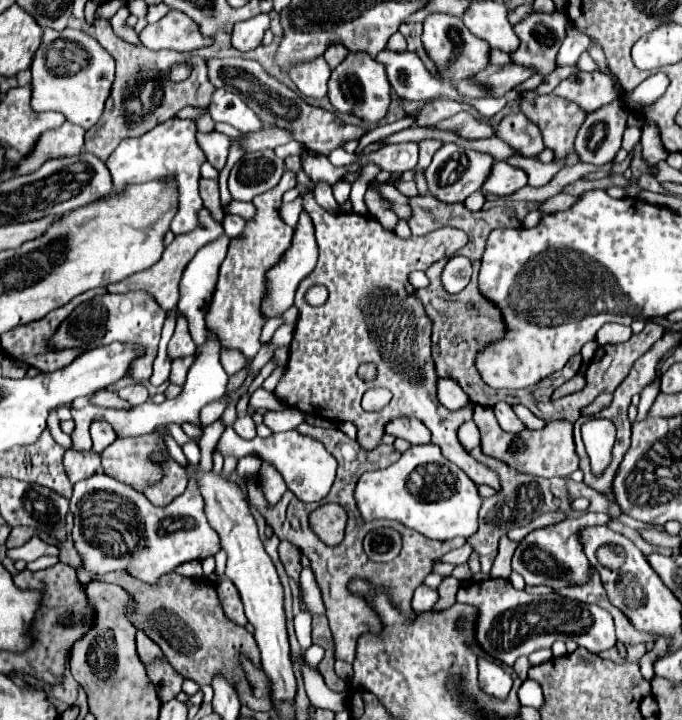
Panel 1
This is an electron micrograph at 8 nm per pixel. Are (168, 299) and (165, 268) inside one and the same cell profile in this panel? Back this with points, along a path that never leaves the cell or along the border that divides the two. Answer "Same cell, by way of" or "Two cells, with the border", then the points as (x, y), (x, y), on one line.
Same cell, by way of (172, 297)

